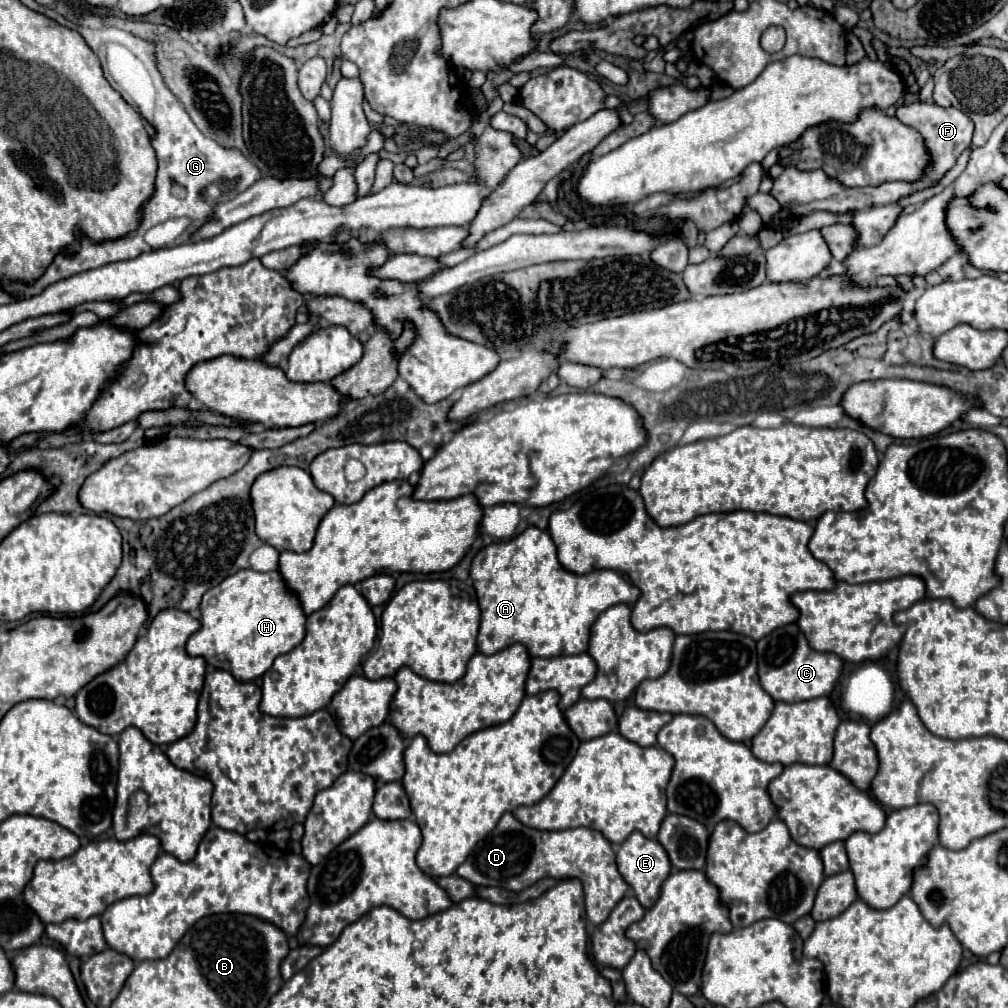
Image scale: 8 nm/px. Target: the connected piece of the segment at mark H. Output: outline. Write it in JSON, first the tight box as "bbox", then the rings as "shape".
{"bbox":[187,569,307,681],"shape":[[[241,569],[233,577],[227,577],[221,585],[209,589],[201,601],[201,629],[193,633],[187,641],[187,653],[205,657],[209,665],[215,669],[229,671],[237,681],[253,681],[263,677],[275,657],[289,653],[297,647],[305,637],[305,621],[307,615],[303,613],[299,597],[287,587],[285,579],[279,571],[259,573],[253,569]]]}

